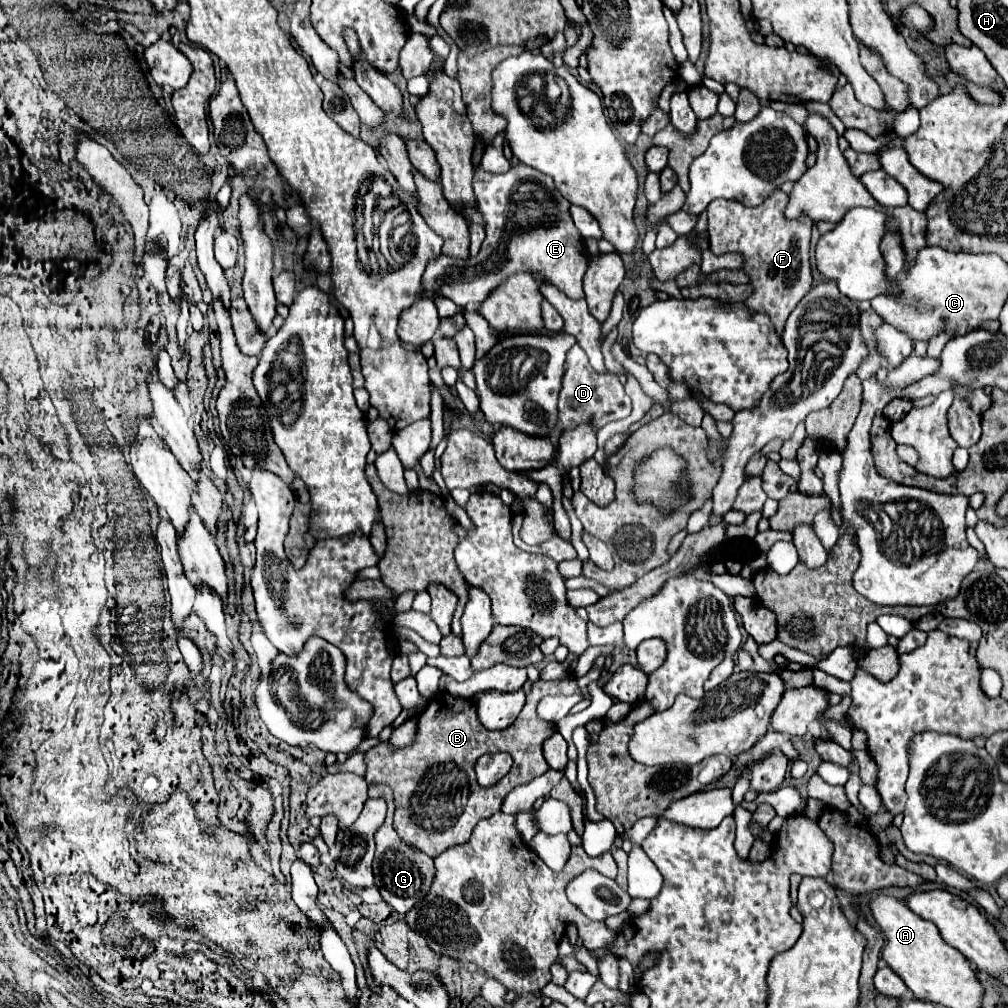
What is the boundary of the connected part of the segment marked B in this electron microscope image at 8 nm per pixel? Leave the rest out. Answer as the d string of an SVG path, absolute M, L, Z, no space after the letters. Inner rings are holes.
M575 680L535 682L517 720L501 732L493 732L481 726L471 700L455 698L447 692L435 694L427 708L419 714L417 742L413 742L413 746L407 746L405 750L393 750L385 740L365 752L367 784L387 784L393 790L393 828L397 830L397 836L431 858L437 858L443 850L455 844L465 844L473 826L479 820L499 812L501 802L515 786L531 782L549 768L543 758L543 742L553 736L555 728L535 714L539 700L545 694L555 696L577 692L579 688ZM499 750L505 750L513 756L513 768L505 780L499 780L493 788L481 788L475 780L475 760L483 754Z

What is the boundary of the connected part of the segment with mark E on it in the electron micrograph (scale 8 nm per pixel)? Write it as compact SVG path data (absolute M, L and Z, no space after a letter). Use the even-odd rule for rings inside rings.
M517 164L505 174L489 174L485 170L477 170L473 176L473 192L475 192L475 202L477 208L481 210L485 218L485 230L487 238L475 258L469 260L457 260L449 256L439 256L439 260L429 262L425 274L423 274L423 298L437 298L445 296L451 298L457 306L475 306L479 304L495 286L499 286L507 276L515 272L539 272L541 278L547 278L551 284L555 284L561 292L565 292L569 298L577 300L583 298L583 288L581 280L587 270L587 254L581 250L583 238L579 230L575 228L571 216L569 216L569 202L555 190L553 180L547 178L545 174L525 166Z

